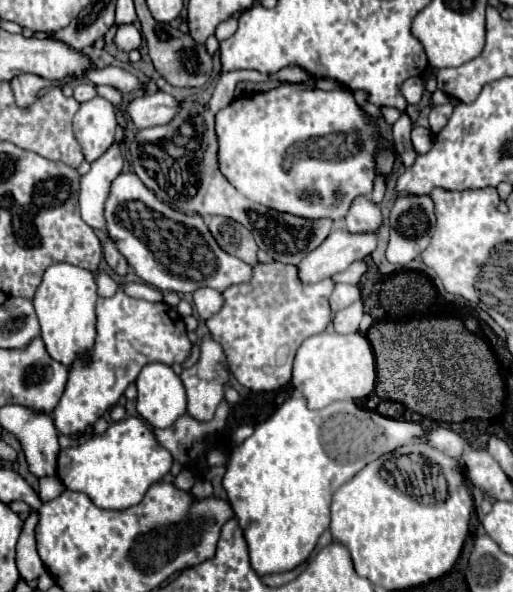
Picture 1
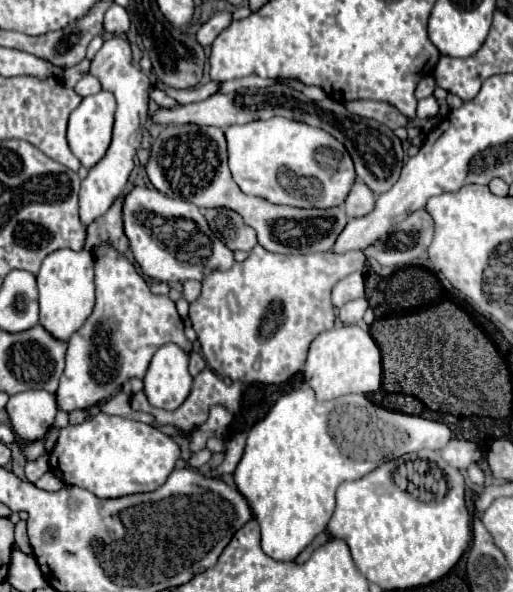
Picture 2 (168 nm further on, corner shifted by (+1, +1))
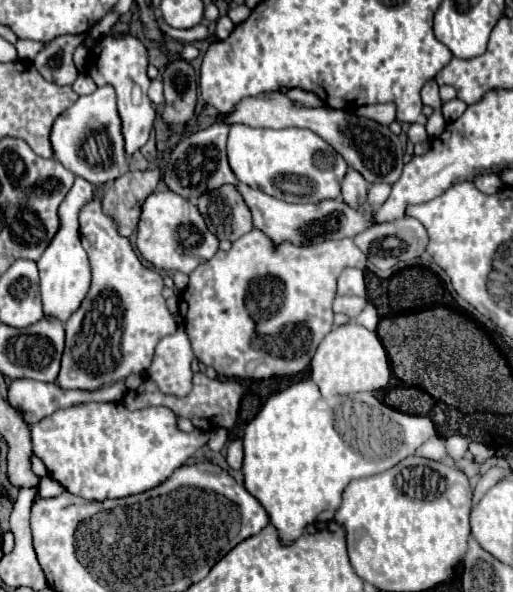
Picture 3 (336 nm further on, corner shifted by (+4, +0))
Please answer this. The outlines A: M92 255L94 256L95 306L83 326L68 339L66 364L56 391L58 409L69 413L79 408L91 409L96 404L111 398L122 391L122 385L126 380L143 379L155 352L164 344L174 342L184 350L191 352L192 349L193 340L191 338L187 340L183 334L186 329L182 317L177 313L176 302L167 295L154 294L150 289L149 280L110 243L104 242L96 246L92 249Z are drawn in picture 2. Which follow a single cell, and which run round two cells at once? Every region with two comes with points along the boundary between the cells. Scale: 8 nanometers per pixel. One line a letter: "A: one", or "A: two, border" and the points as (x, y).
A: one

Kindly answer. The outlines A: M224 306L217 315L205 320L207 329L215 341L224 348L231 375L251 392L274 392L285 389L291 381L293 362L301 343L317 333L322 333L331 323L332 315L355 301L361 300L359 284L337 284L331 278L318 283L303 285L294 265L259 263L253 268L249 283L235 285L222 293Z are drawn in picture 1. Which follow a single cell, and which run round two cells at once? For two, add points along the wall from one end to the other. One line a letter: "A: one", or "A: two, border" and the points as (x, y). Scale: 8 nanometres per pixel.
A: two, border (336, 283), (328, 297), (328, 305), (332, 314)

